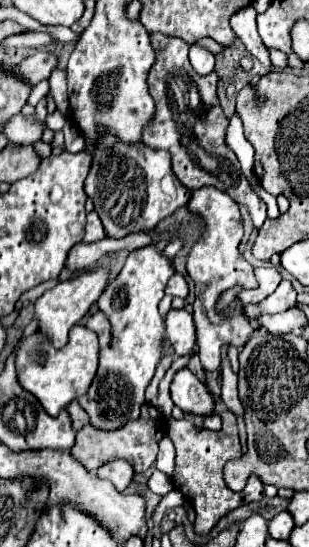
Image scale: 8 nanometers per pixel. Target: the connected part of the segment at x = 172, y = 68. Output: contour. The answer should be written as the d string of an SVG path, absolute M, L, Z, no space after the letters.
M155 32L151 34L151 44L157 54L157 60L153 70L149 72L147 82L149 94L155 100L155 114L151 122L143 128L141 140L151 148L163 148L171 152L173 172L183 186L187 186L189 190L197 190L201 186L215 186L227 192L239 204L245 204L249 208L253 224L255 228L259 228L267 218L265 204L251 190L247 178L239 168L237 156L225 146L225 128L229 122L217 100L217 74L197 74L187 58L189 44L179 38Z

